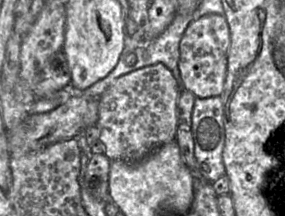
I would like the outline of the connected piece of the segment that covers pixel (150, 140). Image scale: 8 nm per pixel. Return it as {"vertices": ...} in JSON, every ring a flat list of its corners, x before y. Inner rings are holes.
{"vertices":[[157,63,154,65,146,66,127,74,118,77,112,85,110,85,99,97,99,108,98,108,98,119,95,126,100,132,99,140,105,146,104,154,110,161,121,160,126,163,137,163,147,157,154,150,160,146,169,143,176,138,177,130,177,99,179,95,178,84,172,74,172,72,162,63]]}

